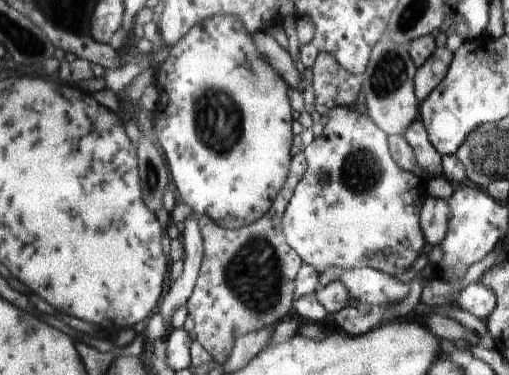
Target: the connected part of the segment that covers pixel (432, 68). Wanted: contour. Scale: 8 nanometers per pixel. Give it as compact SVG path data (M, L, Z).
M439 47L433 57L417 71L415 85L421 105L433 95L433 91L447 79L451 67L455 61L455 53L451 53L447 47Z

